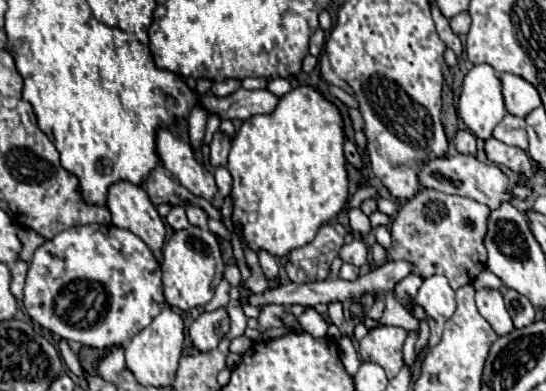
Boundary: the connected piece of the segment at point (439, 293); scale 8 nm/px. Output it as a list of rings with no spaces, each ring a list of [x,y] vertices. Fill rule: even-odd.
[[[430,276],[430,278],[424,278],[414,300],[416,300],[416,304],[420,304],[424,308],[426,314],[432,314],[432,320],[428,322],[430,324],[428,346],[434,348],[442,336],[444,322],[456,310],[454,290],[450,288],[450,284],[444,276]]]

